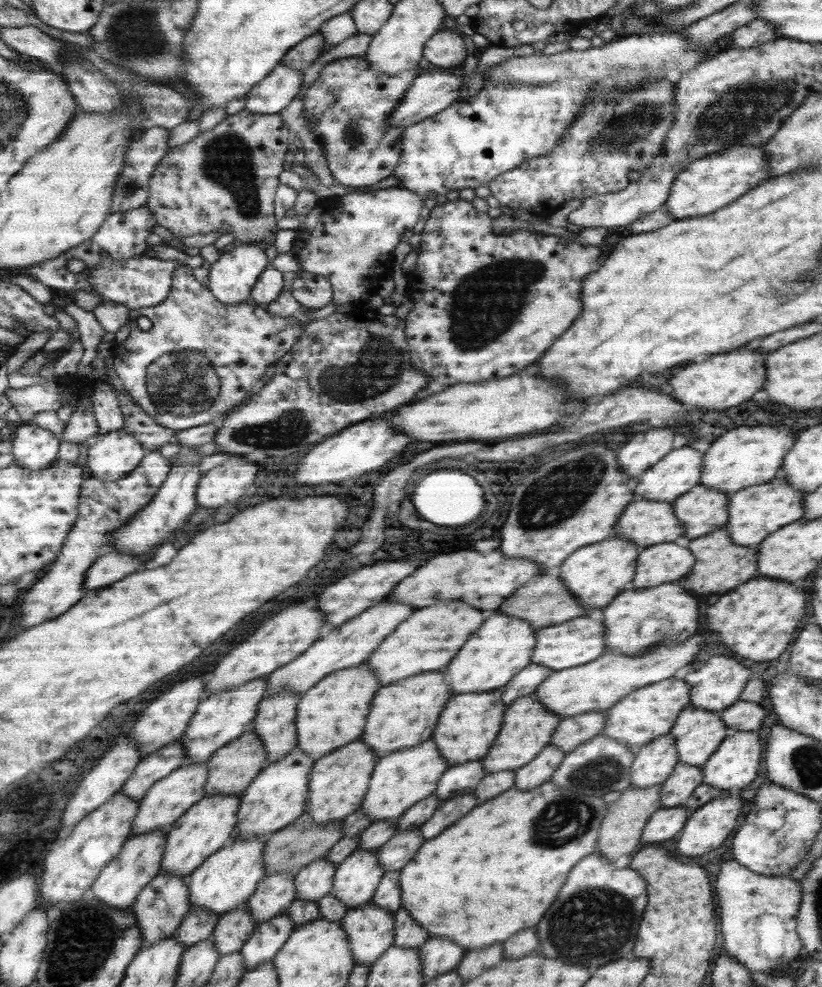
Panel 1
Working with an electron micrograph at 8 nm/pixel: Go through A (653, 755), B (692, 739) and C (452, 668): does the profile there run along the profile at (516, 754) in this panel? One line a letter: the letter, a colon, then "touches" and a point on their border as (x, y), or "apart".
A: apart
B: apart
C: apart

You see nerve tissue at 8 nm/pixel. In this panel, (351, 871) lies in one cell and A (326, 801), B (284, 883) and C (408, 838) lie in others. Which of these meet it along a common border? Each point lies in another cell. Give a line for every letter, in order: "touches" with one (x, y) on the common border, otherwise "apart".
A: apart
B: apart
C: touches (376, 861)

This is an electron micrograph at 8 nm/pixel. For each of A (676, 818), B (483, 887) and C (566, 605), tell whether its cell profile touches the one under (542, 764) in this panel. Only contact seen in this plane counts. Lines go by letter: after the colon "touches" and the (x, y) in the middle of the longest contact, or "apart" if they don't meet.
A: apart
B: touches (529, 788)
C: apart

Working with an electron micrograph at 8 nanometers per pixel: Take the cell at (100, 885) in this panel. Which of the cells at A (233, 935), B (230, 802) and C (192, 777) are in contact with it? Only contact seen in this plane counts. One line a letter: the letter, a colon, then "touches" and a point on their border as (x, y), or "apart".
A: apart
B: touches (161, 852)
C: touches (147, 831)

